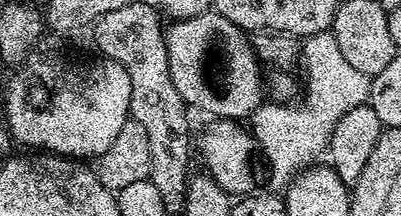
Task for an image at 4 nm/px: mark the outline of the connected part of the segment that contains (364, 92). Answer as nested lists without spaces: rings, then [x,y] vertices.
[[[331,30],[306,36],[302,40],[301,71],[307,74],[307,83],[305,79],[301,100],[293,104],[264,102],[249,119],[249,130],[255,137],[258,150],[262,158],[263,155],[267,158],[267,167],[271,170],[271,183],[279,187],[275,189],[286,188],[300,171],[306,171],[308,167],[318,164],[322,160],[319,158],[327,155],[329,137],[337,121],[341,121],[341,117],[345,117],[349,109],[364,106],[371,98],[371,79],[365,73],[360,73],[358,69],[353,69],[349,61],[345,61],[340,47],[337,46],[337,37]]]

